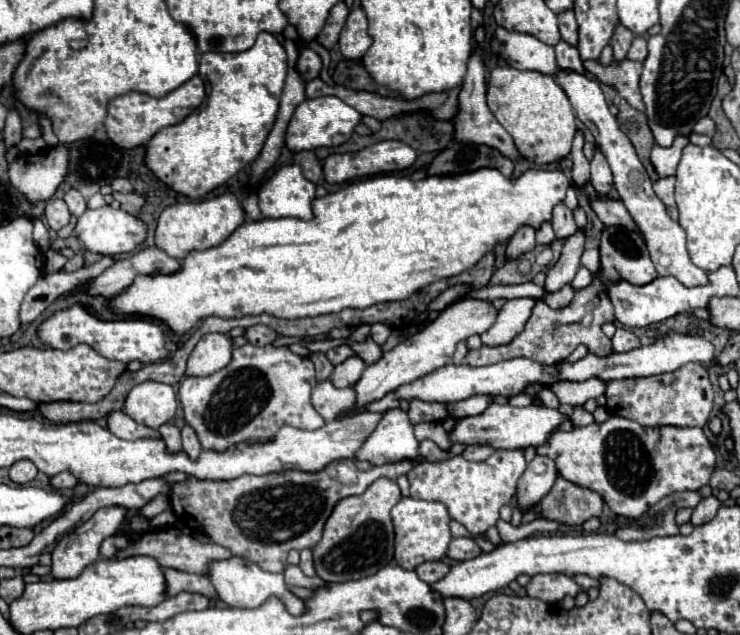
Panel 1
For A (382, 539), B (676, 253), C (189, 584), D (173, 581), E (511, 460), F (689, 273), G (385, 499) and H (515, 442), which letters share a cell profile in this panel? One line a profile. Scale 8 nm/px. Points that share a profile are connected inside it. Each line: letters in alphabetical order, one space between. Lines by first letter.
A G
B F
C D
E
H

